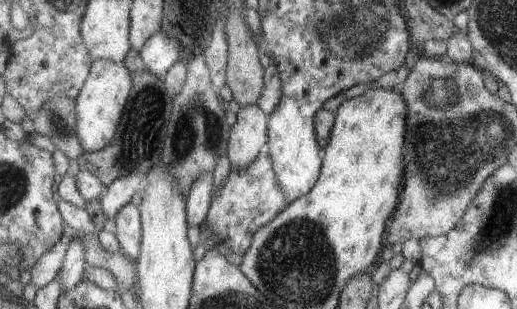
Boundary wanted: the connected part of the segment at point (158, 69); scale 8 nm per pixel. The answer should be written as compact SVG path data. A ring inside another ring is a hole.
M163 31L150 36L140 48L144 65L155 76L163 79L164 74L181 60L181 43Z

